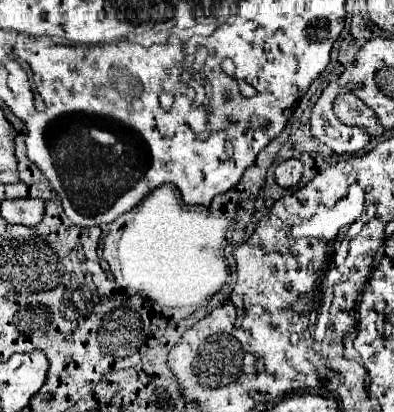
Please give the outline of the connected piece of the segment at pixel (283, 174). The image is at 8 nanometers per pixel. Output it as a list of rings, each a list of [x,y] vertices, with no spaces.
[[[290,158],[290,160],[284,160],[282,164],[278,164],[276,168],[276,182],[282,186],[282,188],[292,188],[300,182],[302,178],[302,162],[296,160],[296,158]]]

